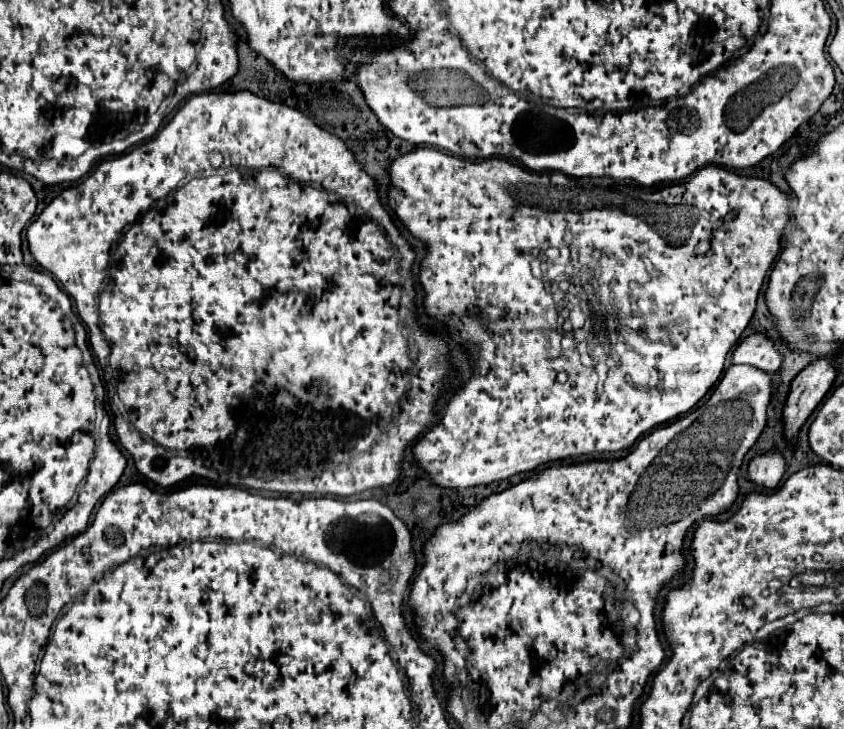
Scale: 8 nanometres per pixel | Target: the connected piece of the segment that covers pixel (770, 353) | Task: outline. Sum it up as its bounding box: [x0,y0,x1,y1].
[731,333,781,373]

